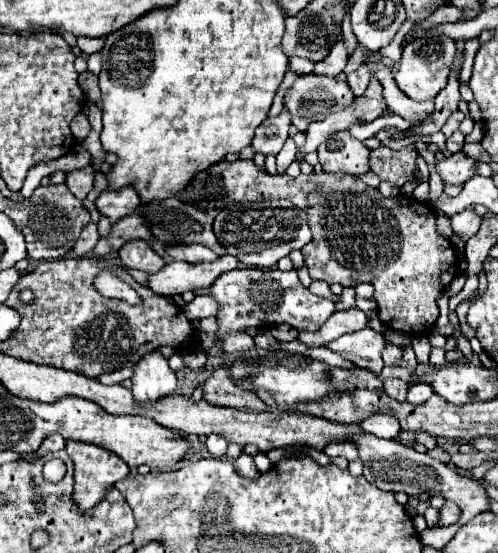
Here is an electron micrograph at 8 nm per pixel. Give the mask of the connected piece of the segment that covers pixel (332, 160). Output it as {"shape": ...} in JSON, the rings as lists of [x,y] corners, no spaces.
{"shape":[[[348,131],[334,133],[318,149],[320,165],[324,171],[348,175],[364,175],[370,171],[368,153],[368,147],[354,139]]]}

